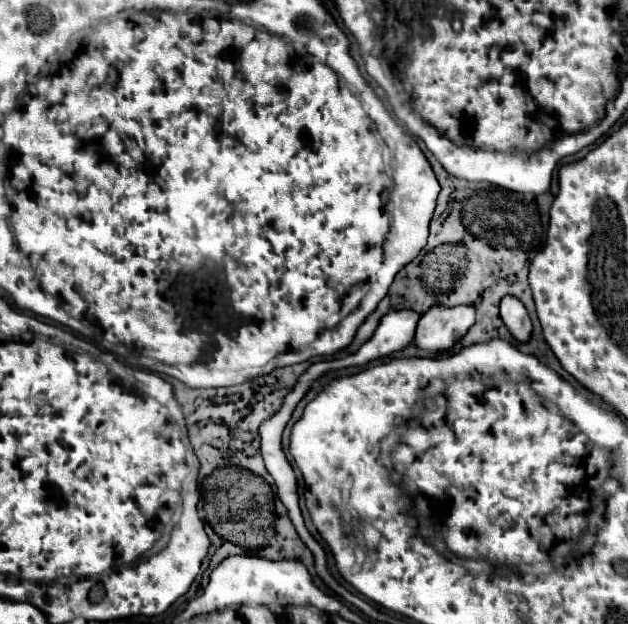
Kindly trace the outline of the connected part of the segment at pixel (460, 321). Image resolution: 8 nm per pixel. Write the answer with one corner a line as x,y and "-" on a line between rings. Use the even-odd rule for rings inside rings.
434,304
426,314
416,330
414,342
430,352
440,352
452,348
476,322
476,308
474,306
442,306

